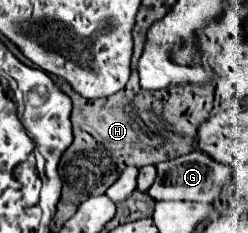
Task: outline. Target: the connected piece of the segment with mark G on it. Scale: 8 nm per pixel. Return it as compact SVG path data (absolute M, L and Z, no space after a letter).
M191 151L187 155L181 155L177 159L165 161L157 165L157 177L153 185L147 189L147 195L155 201L199 201L199 203L211 203L231 181L231 167L215 163L213 159L207 159L207 155L199 151Z

